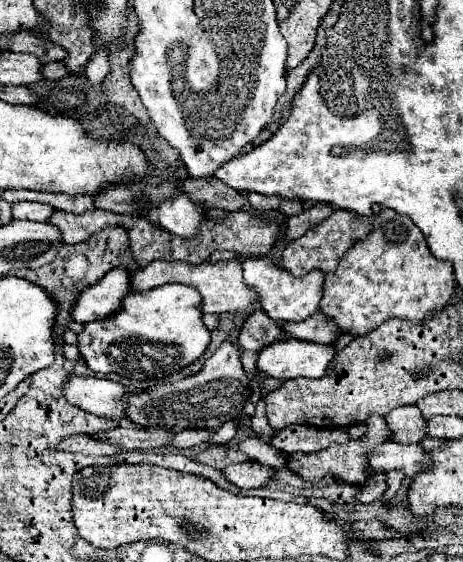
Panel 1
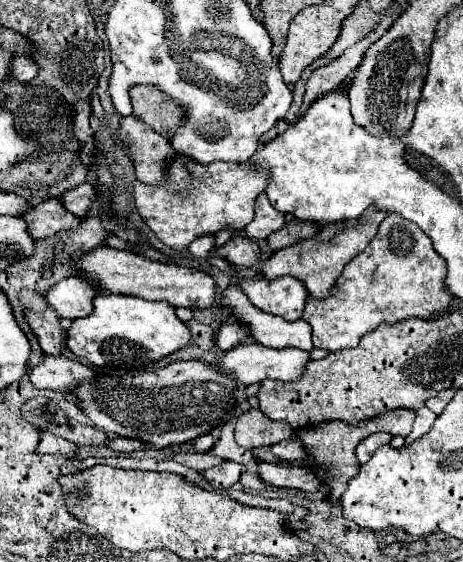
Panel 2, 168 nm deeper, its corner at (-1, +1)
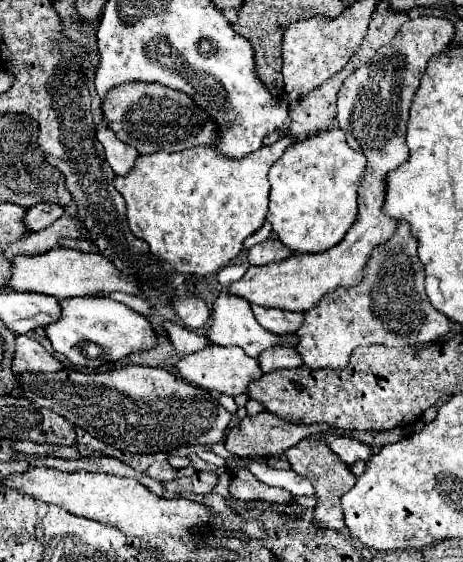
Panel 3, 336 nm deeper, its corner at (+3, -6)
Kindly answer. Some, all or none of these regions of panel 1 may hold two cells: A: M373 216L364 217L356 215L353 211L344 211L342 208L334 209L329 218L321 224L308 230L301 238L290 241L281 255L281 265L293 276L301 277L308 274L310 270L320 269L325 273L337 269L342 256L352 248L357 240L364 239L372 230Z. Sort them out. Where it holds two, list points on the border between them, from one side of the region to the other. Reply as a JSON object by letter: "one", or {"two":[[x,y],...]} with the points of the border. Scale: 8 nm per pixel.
{"A":"one"}

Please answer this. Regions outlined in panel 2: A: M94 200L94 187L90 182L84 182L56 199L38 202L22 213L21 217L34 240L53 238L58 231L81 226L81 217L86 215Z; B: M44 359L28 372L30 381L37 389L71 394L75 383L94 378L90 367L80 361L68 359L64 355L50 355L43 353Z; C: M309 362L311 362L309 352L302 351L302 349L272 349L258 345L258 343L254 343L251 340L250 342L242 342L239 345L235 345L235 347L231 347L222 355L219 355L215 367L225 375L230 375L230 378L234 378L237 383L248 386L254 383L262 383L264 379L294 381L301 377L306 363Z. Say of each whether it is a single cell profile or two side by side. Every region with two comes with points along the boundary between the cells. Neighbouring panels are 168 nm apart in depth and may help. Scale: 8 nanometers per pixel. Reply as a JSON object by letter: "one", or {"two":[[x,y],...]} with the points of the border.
{"A":{"two":[[57,198],[67,210],[80,218]]},"B":"one","C":"one"}

